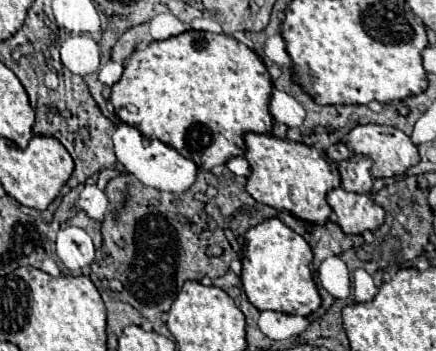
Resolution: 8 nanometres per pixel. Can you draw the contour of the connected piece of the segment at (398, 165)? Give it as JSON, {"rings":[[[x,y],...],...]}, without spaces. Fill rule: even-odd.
{"rings":[[[365,124],[365,126],[355,126],[347,138],[345,144],[351,152],[369,156],[373,160],[371,174],[373,178],[389,178],[389,176],[401,176],[405,174],[411,166],[419,162],[419,152],[417,146],[411,142],[407,134],[403,134],[395,126],[377,126],[377,124]]]}

